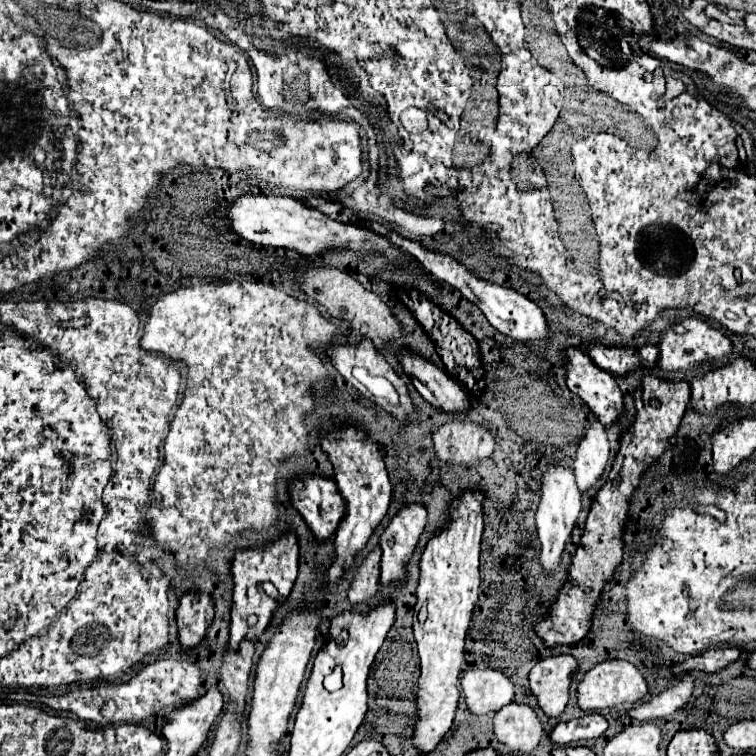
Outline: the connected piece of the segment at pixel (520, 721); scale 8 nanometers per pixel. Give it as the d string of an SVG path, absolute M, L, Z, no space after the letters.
M509 703L495 713L495 735L515 753L531 753L541 737L543 725L529 705Z

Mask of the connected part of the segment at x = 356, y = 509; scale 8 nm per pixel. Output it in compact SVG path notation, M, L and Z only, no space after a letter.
M337 429L329 435L321 435L321 447L329 455L335 467L335 483L343 499L347 501L347 513L341 525L335 531L335 551L333 563L327 567L325 587L333 587L341 581L341 575L347 567L353 565L355 555L367 545L377 525L383 521L389 509L391 499L391 483L385 471L385 463L375 447L361 429Z

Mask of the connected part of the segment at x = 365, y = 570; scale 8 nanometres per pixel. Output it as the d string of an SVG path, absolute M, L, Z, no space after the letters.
M375 547L365 563L359 567L351 587L349 587L349 601L351 605L361 605L361 603L371 603L373 597L377 595L379 589L379 561L381 561L381 549Z

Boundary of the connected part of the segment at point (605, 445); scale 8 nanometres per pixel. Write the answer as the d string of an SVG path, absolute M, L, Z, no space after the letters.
M595 421L581 439L573 463L573 473L581 493L589 491L593 483L601 479L601 475L607 469L607 461L609 461L609 441L605 435L605 427L599 421Z

